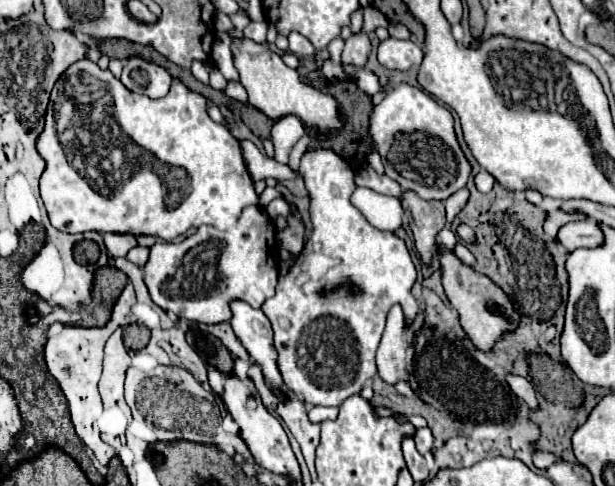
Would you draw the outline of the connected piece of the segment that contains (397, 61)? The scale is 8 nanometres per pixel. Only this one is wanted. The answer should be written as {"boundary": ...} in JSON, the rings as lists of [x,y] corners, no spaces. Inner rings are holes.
{"boundary":[[[389,37],[379,45],[379,63],[387,69],[411,69],[423,61],[423,49],[413,41],[399,41]]]}

